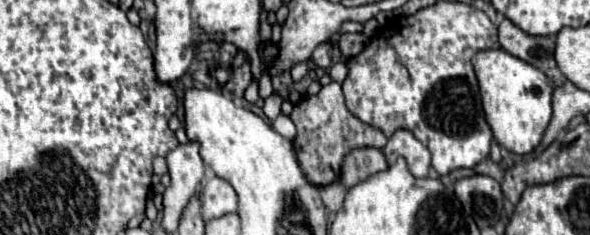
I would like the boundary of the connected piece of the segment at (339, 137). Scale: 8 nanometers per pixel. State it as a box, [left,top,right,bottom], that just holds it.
[289,81,387,187]

